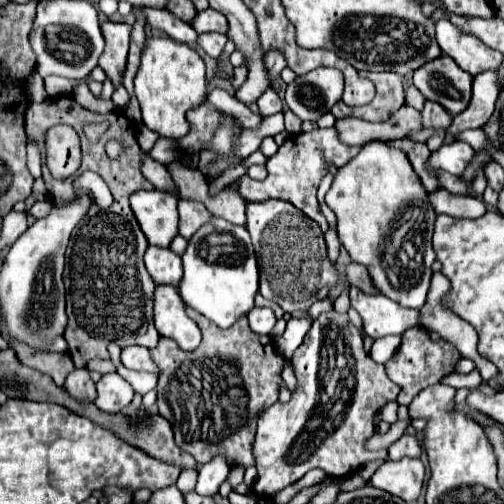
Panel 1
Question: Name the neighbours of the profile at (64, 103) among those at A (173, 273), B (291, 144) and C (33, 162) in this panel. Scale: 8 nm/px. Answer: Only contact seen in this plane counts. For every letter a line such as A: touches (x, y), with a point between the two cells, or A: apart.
A: touches (146, 267)
B: apart
C: touches (35, 141)

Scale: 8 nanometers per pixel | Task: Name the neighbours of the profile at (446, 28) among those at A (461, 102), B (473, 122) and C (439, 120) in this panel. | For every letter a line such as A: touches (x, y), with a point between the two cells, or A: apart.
A: touches (458, 64)
B: touches (487, 70)
C: apart

